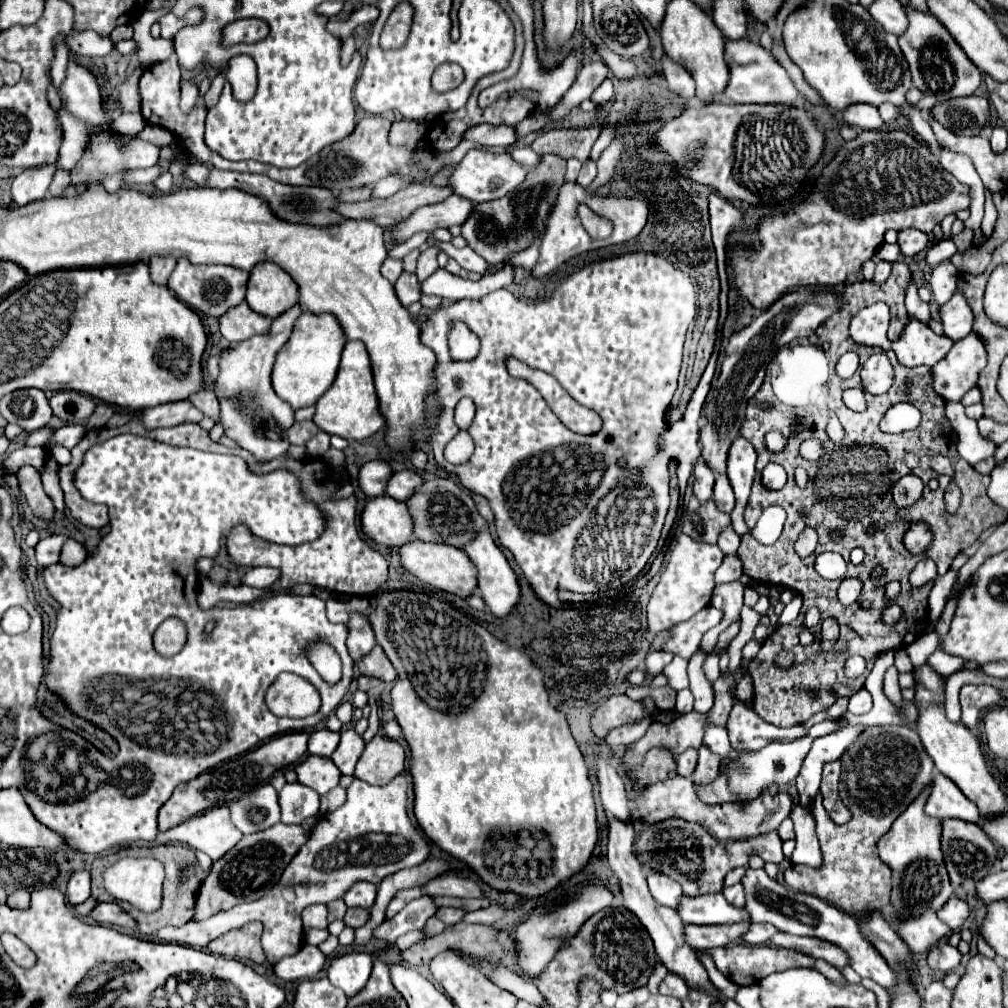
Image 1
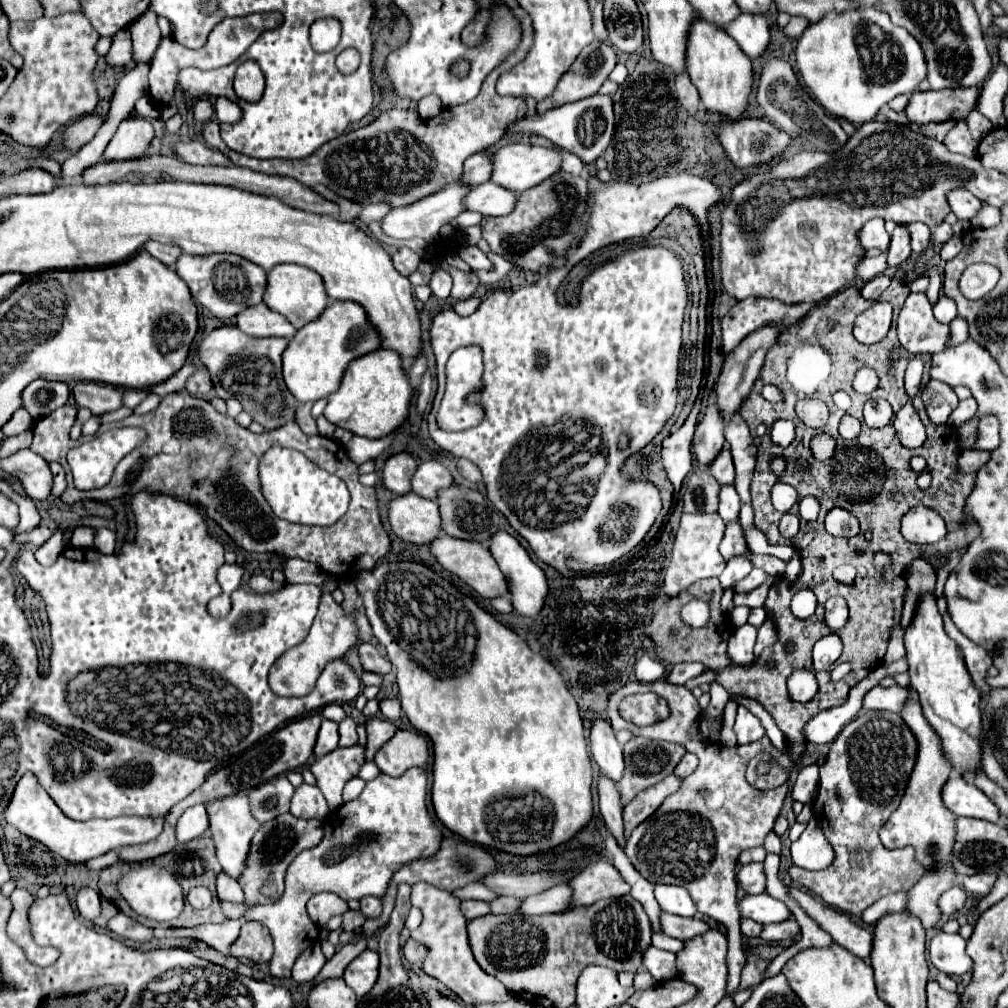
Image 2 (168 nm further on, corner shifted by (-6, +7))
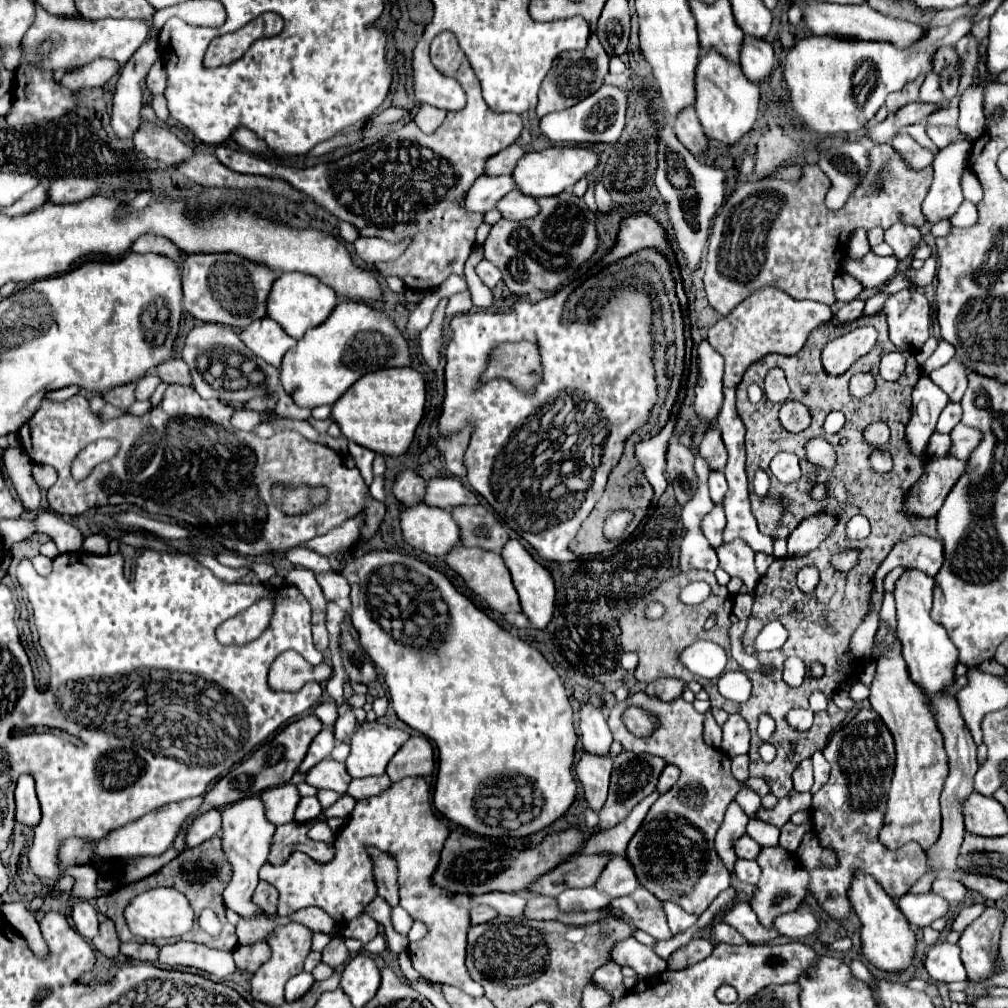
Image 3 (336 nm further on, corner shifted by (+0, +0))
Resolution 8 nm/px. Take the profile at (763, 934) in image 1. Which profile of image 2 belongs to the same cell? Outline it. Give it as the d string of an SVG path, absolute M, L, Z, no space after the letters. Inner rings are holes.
M741 918L741 932L743 936L747 938L757 938L759 932L761 932L763 926L759 926L755 920L749 920L749 918Z

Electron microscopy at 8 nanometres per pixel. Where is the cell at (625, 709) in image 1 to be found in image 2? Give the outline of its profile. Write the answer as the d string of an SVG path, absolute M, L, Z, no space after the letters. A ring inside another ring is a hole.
M657 680L651 684L641 682L629 682L623 688L619 688L609 698L609 720L615 730L629 730L633 736L649 736L651 740L665 740L681 744L687 752L693 752L699 758L697 770L691 774L691 778L685 778L681 782L681 788L667 796L665 802L645 820L641 822L633 834L627 840L625 854L635 866L635 870L653 884L675 884L683 886L697 910L709 918L719 920L727 926L727 938L729 938L729 952L727 952L727 964L729 964L729 986L727 994L735 992L739 986L741 970L745 964L745 948L743 948L743 934L739 930L741 914L735 904L735 862L739 858L739 852L743 848L755 848L765 842L765 836L773 830L773 822L777 814L781 812L781 806L785 802L785 796L789 792L789 784L783 784L773 790L757 790L745 780L745 768L749 760L759 752L767 750L777 756L779 764L791 766L791 760L787 756L781 756L771 740L763 736L759 742L747 744L747 746L723 746L709 740L691 740L689 728L693 722L693 716L701 714L701 706L697 698L687 690L685 686L673 686L667 684L667 680ZM637 692L655 692L663 696L671 708L671 716L665 722L657 722L649 728L637 728L635 724L623 720L617 712L619 702L627 694Z

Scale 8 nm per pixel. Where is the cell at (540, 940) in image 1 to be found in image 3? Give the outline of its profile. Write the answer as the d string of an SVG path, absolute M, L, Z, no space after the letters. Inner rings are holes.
M625 855L613 857L605 865L605 871L601 871L601 875L599 875L597 883L595 883L595 889L603 891L611 899L629 895L629 893L633 893L637 889L637 877L633 873L633 867L625 859Z

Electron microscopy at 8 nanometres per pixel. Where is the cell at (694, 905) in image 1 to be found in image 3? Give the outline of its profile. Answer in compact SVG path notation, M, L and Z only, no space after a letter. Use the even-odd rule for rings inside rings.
M803 905L797 911L779 915L777 923L773 923L773 927L777 927L781 935L797 939L797 937L805 937L805 935L813 933L817 929L817 919L809 911L809 907Z

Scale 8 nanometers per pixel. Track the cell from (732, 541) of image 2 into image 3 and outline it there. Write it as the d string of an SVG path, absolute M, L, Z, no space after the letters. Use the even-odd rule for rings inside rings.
M715 505L713 511L703 519L703 525L701 525L707 541L711 543L713 549L717 549L721 545L721 531L725 529L725 513L723 513L723 507L721 505Z

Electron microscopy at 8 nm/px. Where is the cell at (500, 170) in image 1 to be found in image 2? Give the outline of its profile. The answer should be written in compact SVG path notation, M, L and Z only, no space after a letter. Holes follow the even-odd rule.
M515 142L515 144L507 144L501 146L493 158L493 176L491 182L513 190L513 192L523 192L533 188L535 184L541 184L543 180L551 178L553 174L557 174L561 170L561 154L559 150L553 148L545 148L545 146L535 146L529 142Z

